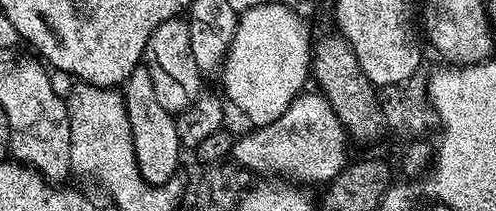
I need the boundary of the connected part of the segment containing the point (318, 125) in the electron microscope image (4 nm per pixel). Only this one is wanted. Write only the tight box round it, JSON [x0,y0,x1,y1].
[232,92,349,184]

